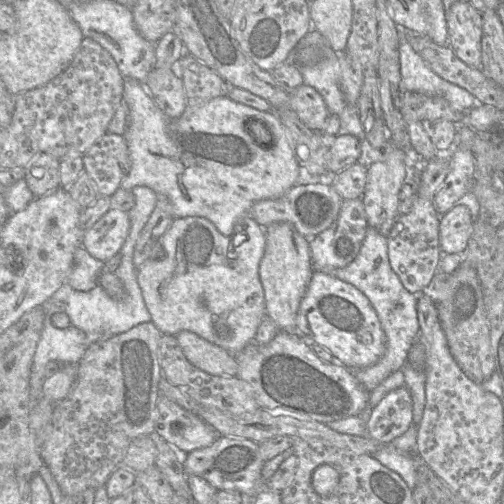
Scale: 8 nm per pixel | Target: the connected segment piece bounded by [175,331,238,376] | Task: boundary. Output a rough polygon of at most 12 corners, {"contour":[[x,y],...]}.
{"contour":[[189,331],[175,335],[186,359],[235,376],[235,355]]}

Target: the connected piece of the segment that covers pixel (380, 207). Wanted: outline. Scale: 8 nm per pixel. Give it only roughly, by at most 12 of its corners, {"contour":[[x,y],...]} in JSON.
{"contour":[[405,152],[368,167],[368,225],[387,237],[399,216]]}

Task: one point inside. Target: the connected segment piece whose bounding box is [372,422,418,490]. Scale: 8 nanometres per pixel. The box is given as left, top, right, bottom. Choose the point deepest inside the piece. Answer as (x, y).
(399, 455)

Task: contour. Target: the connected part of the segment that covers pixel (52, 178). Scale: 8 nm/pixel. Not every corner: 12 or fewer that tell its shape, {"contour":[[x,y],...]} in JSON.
{"contour":[[38,153],[24,180],[39,198],[60,187],[60,160]]}

